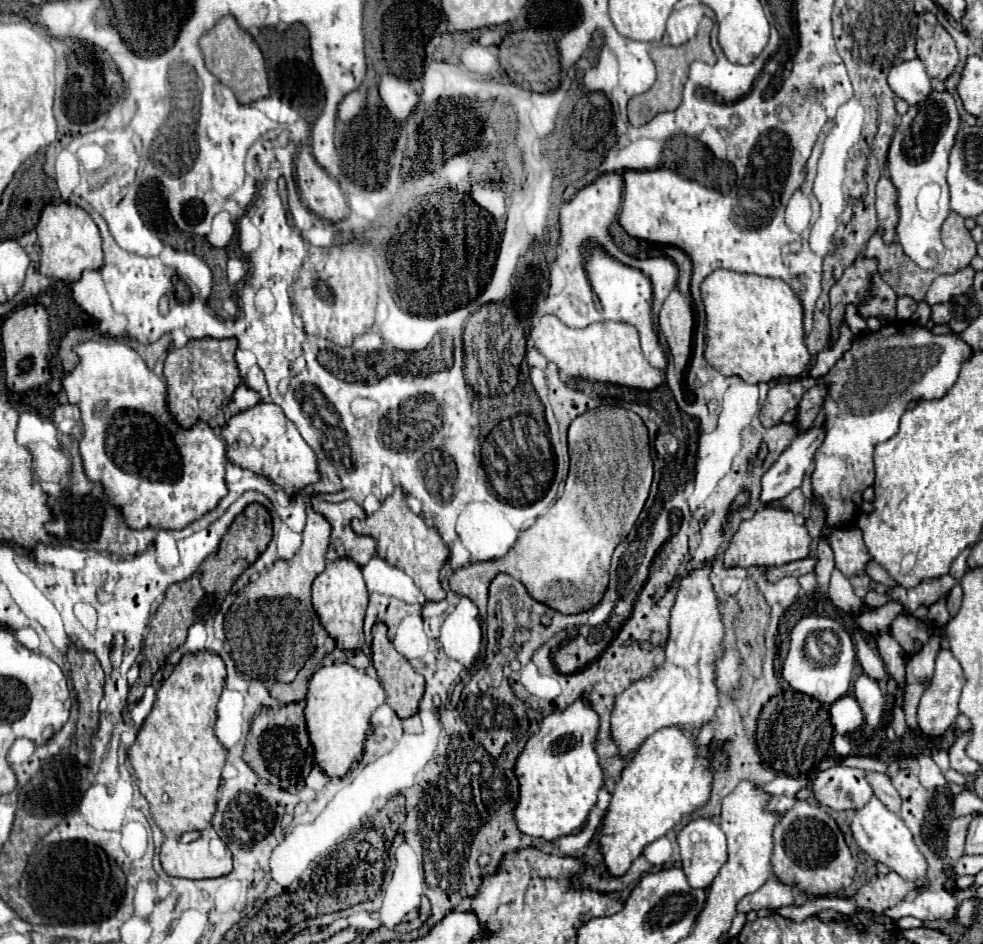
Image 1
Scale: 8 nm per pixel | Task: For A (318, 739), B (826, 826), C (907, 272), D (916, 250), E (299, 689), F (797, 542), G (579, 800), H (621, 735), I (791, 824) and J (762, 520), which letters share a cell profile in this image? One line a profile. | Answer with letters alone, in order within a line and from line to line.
A
B I
C
D
E
F J
G
H

